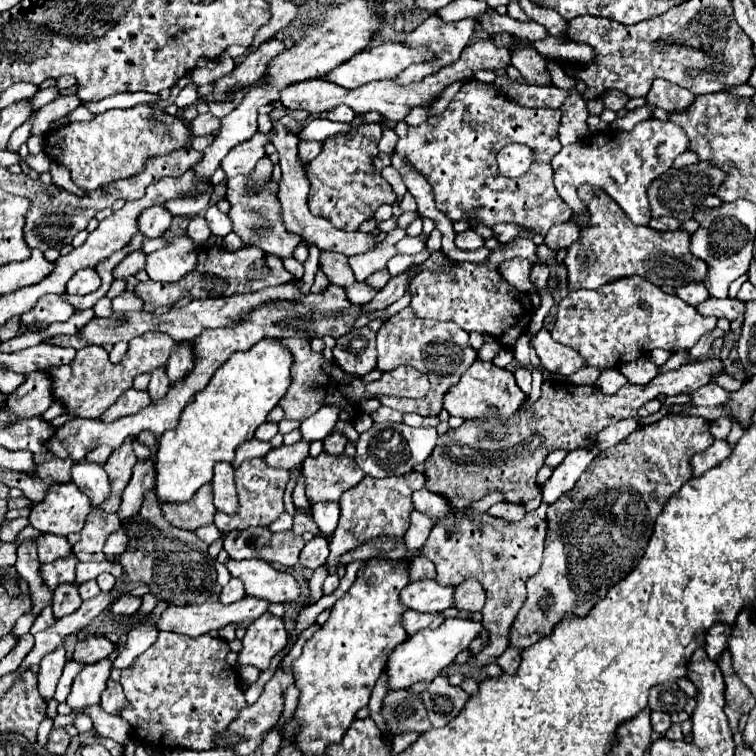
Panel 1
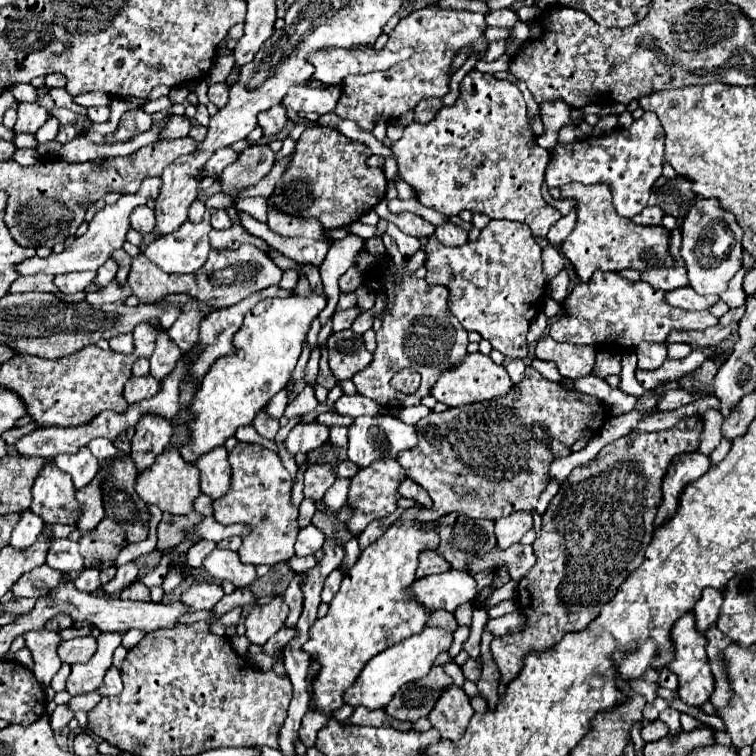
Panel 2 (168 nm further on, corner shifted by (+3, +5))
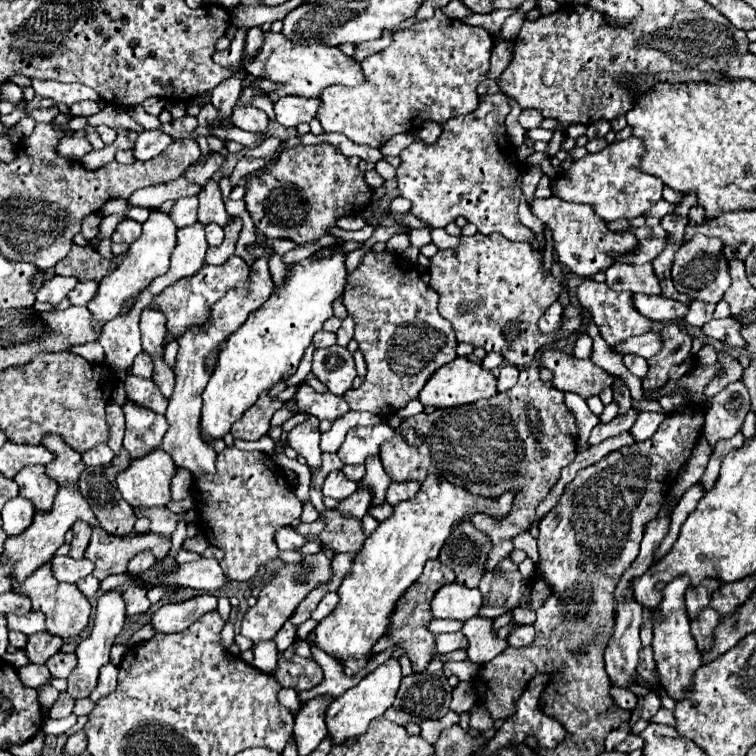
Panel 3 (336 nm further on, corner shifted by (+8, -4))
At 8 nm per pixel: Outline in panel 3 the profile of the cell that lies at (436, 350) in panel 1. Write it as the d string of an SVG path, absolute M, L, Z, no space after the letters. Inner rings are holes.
M368 252L362 258L362 264L348 276L344 288L344 306L354 316L356 332L354 338L364 352L368 374L360 388L352 388L344 394L344 400L352 410L366 410L380 418L402 410L410 400L416 400L428 378L442 368L444 364L456 358L458 340L454 336L454 328L448 320L444 320L438 312L438 294L430 288L430 284L422 282L416 266L408 262L400 254L388 252Z

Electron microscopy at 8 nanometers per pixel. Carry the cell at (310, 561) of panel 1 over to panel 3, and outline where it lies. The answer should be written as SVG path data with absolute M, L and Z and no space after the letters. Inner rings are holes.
M286 526L286 528L280 528L276 532L276 544L280 550L300 550L304 544L306 544L306 536L298 534L292 526Z

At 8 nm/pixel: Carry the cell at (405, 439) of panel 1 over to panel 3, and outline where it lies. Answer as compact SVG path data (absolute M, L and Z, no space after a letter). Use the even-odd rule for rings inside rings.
M376 424L372 428L352 428L346 434L338 456L344 464L364 464L368 456L378 456L380 446L386 440L392 440L392 436L394 428L390 428L388 424Z

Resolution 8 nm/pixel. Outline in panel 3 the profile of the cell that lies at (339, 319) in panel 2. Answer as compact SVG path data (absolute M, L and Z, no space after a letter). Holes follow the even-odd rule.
M326 330L316 332L316 336L314 336L314 346L316 348L328 348L332 344L336 344L336 334L334 332L326 332Z

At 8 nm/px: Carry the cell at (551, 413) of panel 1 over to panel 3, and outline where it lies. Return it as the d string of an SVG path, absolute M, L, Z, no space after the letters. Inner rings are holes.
M538 362L524 366L516 388L498 392L492 400L406 418L396 428L394 438L380 450L384 470L394 482L416 480L422 484L430 474L436 474L476 496L498 498L504 492L516 490L512 510L502 520L492 520L492 516L484 514L470 518L494 544L486 570L494 570L498 562L510 556L514 550L510 538L534 522L536 506L550 492L552 484L556 484L560 470L576 456L578 430L574 414L564 406L562 392L538 378L538 368Z

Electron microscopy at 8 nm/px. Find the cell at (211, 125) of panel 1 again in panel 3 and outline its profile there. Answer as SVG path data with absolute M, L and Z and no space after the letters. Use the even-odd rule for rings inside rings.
M144 130L134 146L134 156L136 160L150 160L154 156L158 156L168 144L172 144L172 136L164 134L162 130Z

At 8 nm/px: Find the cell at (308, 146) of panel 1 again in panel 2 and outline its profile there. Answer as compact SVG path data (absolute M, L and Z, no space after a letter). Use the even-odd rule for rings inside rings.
M287 157L283 163L275 165L275 167L271 169L271 173L269 173L267 177L263 177L259 183L243 189L243 191L237 195L237 201L239 201L239 199L245 199L245 197L269 197L271 191L273 191L273 187L275 187L275 183L277 183L277 179L279 179L279 175L281 175L281 171L287 167L287 163L289 163L289 157Z

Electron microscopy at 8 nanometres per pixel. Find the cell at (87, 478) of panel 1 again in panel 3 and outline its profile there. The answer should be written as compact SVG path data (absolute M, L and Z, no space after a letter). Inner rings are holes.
M44 436L42 446L50 448L56 454L56 460L46 466L46 476L56 480L60 486L76 488L80 474L84 472L84 462L78 452L74 452L60 436Z

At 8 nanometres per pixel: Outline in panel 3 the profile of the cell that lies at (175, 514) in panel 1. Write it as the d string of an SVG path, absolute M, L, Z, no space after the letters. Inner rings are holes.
M156 448L140 460L132 460L130 466L118 476L118 490L124 500L134 508L166 506L170 496L170 482L176 474L176 464L162 450Z

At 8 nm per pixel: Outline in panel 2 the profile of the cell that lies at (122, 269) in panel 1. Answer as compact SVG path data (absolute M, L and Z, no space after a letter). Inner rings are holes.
M107 259L105 265L101 265L97 269L97 277L93 279L93 283L97 287L105 287L109 281L113 281L115 275L117 275L117 263L113 263L113 259Z

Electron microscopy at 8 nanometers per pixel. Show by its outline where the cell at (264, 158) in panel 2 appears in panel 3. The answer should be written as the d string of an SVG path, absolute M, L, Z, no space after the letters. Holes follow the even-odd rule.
M268 136L264 142L260 142L256 148L252 148L252 150L248 150L246 152L246 158L250 158L250 160L256 160L256 158L270 158L274 152L276 152L276 148L280 146L280 140L276 138L276 136Z

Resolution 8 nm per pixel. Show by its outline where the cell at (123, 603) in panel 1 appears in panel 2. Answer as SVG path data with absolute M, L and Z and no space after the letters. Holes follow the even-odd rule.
M135 581L129 587L125 587L119 597L121 599L131 599L131 601L151 601L149 587L145 587L141 581Z

